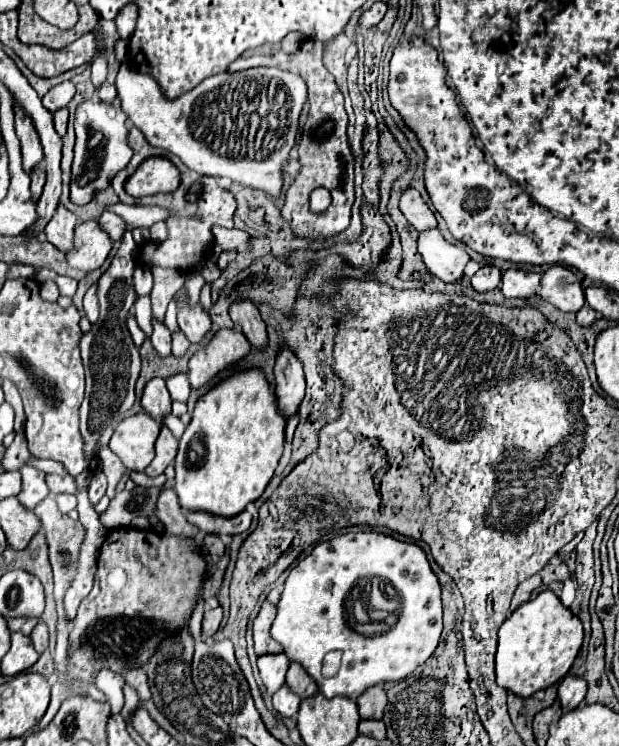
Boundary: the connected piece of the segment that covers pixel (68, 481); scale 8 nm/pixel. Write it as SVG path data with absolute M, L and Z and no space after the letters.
M46 474L46 481L49 489L51 489L50 491L54 494L67 493L74 495L78 491L75 478L71 475Z

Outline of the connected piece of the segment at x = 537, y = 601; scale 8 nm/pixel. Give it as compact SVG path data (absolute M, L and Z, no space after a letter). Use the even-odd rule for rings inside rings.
M543 591L535 599L519 605L499 629L495 653L497 685L519 697L531 697L567 675L581 649L581 643L581 621L567 607L563 607L555 593Z

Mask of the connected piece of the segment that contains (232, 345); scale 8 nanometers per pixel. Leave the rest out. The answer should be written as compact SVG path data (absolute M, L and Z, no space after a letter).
M219 329L213 339L189 359L189 383L193 389L207 385L219 371L239 361L251 351L247 337L239 329Z

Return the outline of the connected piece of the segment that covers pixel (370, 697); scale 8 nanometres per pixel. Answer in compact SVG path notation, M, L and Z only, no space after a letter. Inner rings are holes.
M375 685L367 689L367 693L361 693L361 697L357 697L357 705L361 719L381 719L383 709L387 705L387 695L383 685Z

